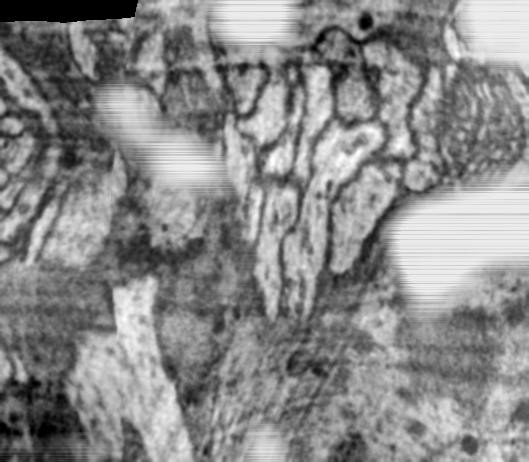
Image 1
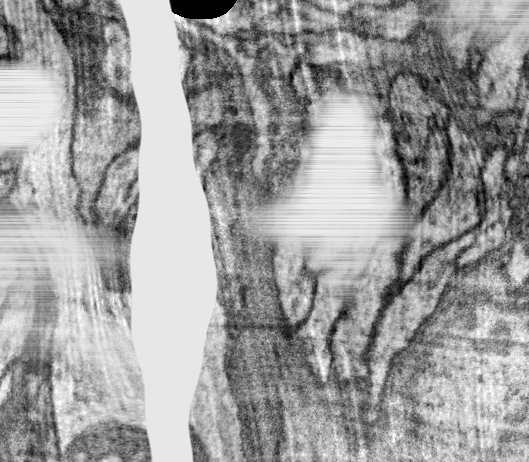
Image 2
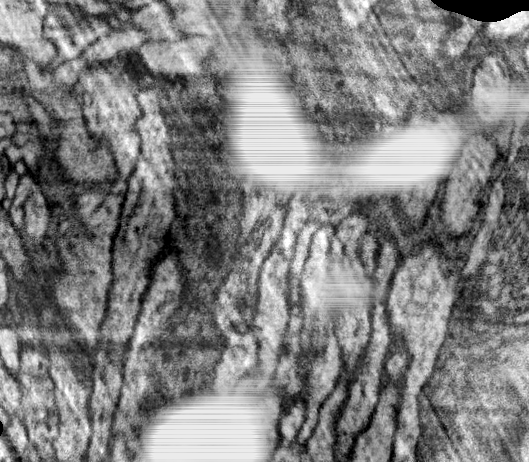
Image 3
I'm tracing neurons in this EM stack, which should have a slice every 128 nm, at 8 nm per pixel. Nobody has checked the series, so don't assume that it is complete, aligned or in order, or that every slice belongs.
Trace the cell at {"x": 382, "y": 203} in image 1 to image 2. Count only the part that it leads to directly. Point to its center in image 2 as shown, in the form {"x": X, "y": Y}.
{"x": 408, "y": 309}

